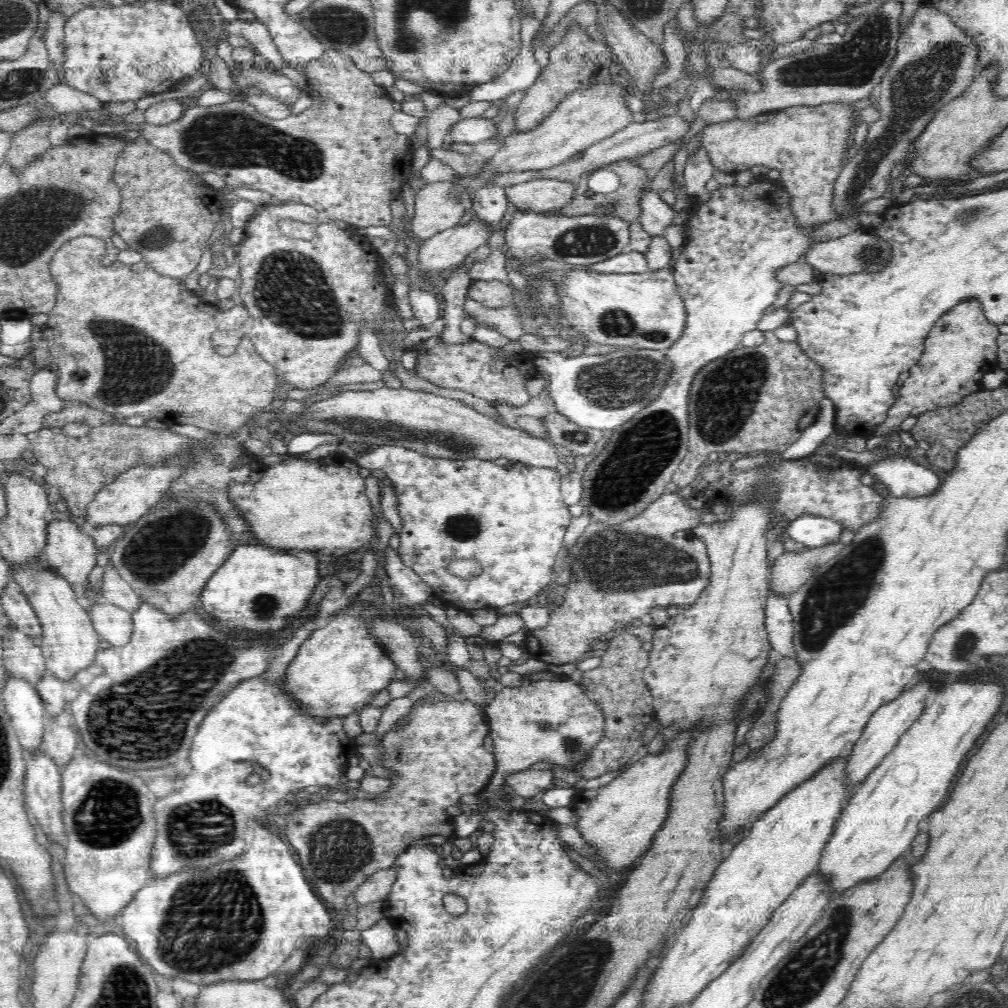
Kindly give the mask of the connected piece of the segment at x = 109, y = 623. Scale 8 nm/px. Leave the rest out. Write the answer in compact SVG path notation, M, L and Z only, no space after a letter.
M102 600L89 607L93 627L102 640L112 646L124 646L130 642L133 620L127 610Z

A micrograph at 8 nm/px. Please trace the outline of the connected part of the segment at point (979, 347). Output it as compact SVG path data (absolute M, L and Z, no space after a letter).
M976 300L960 302L960 304L956 305L956 308L948 310L944 316L940 317L940 320L935 322L933 330L928 334L926 341L924 341L924 350L921 357L916 366L909 369L909 377L899 390L900 396L890 407L887 419L880 426L874 428L873 436L891 434L892 430L898 428L908 416L918 417L929 410L955 405L964 397L982 390L984 388L982 376L999 368L996 339L1000 334L997 326L984 316L982 306Z

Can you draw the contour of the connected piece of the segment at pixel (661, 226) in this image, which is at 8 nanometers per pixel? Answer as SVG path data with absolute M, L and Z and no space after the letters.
M651 185L646 186L641 203L642 213L638 223L650 237L664 237L664 231L673 224L676 212L661 200Z

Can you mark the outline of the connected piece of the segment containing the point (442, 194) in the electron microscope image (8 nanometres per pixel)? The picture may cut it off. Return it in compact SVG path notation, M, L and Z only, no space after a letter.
M452 180L426 183L417 191L414 218L407 227L410 235L426 241L459 225L465 209L456 201L455 186Z

